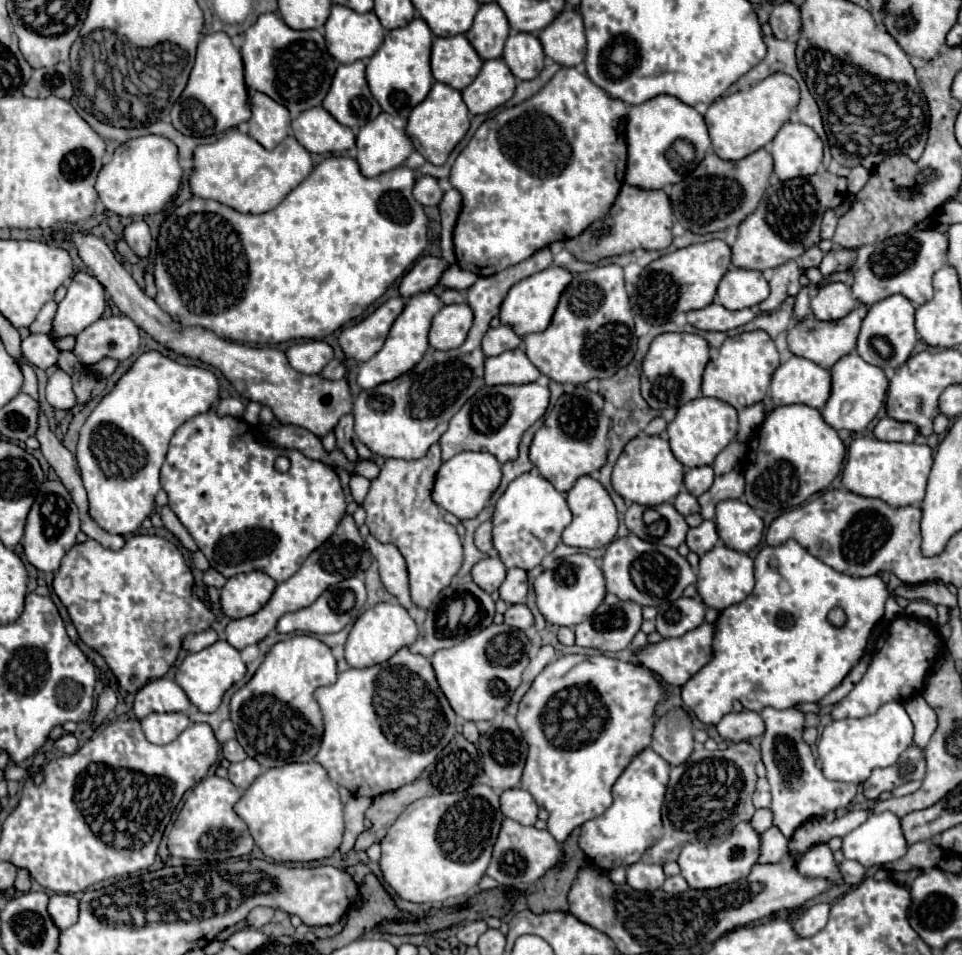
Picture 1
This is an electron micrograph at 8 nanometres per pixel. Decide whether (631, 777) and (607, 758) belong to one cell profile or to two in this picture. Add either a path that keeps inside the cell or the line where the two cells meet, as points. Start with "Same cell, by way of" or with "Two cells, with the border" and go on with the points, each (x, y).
Two cells, with the border (595, 818), (601, 816), (611, 806), (613, 802), (612, 786), (620, 777), (620, 774), (622, 774), (624, 768), (630, 763), (634, 754), (650, 746)

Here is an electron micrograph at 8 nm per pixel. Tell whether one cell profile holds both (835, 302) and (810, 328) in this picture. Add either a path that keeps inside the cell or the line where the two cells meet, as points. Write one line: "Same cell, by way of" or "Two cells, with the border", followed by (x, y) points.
Two cells, with the border (812, 316), (824, 322), (839, 320), (840, 318), (845, 318), (848, 314), (850, 314), (850, 312), (852, 312), (852, 310), (856, 310), (858, 306)

